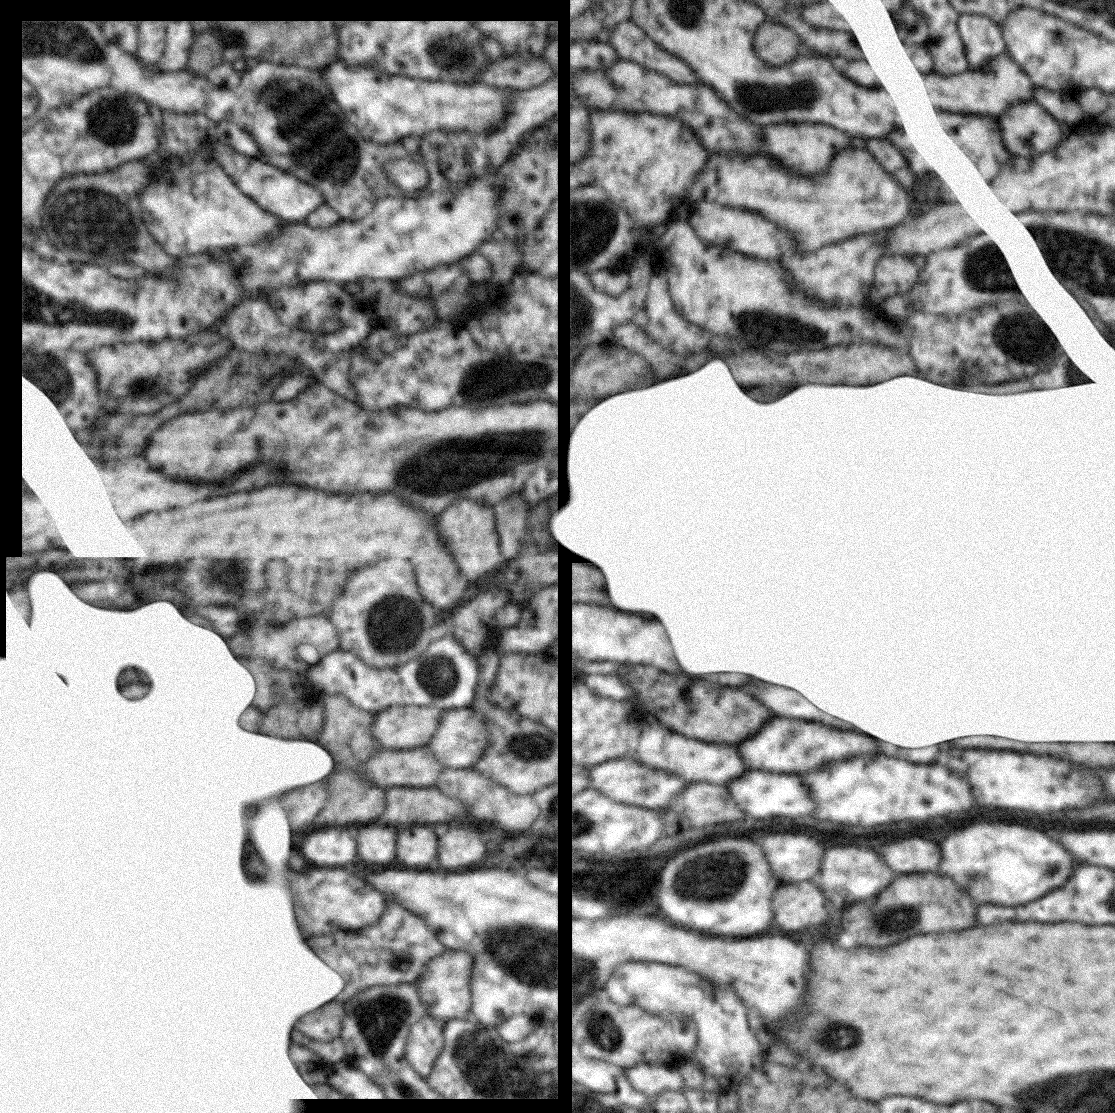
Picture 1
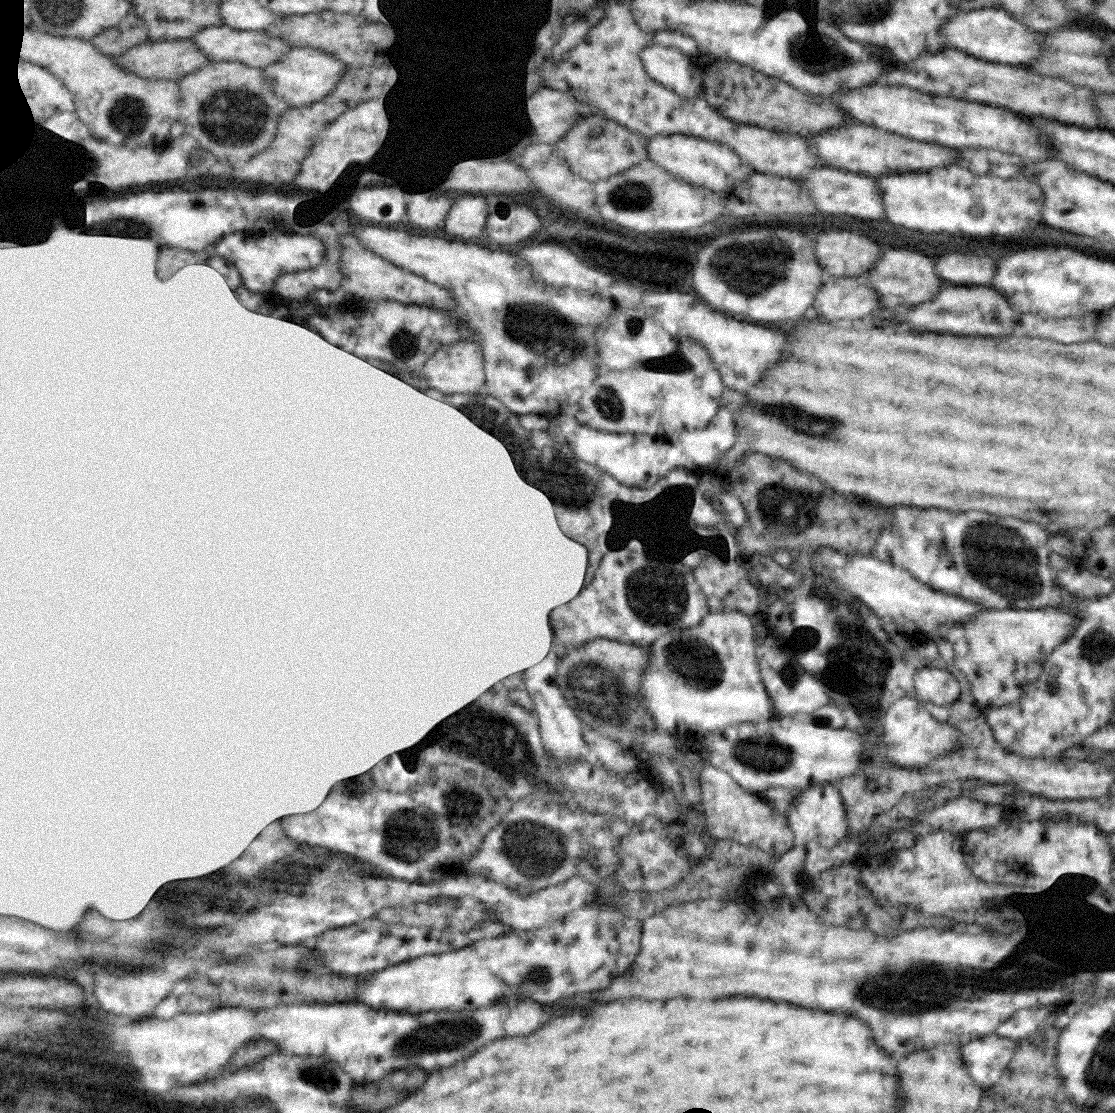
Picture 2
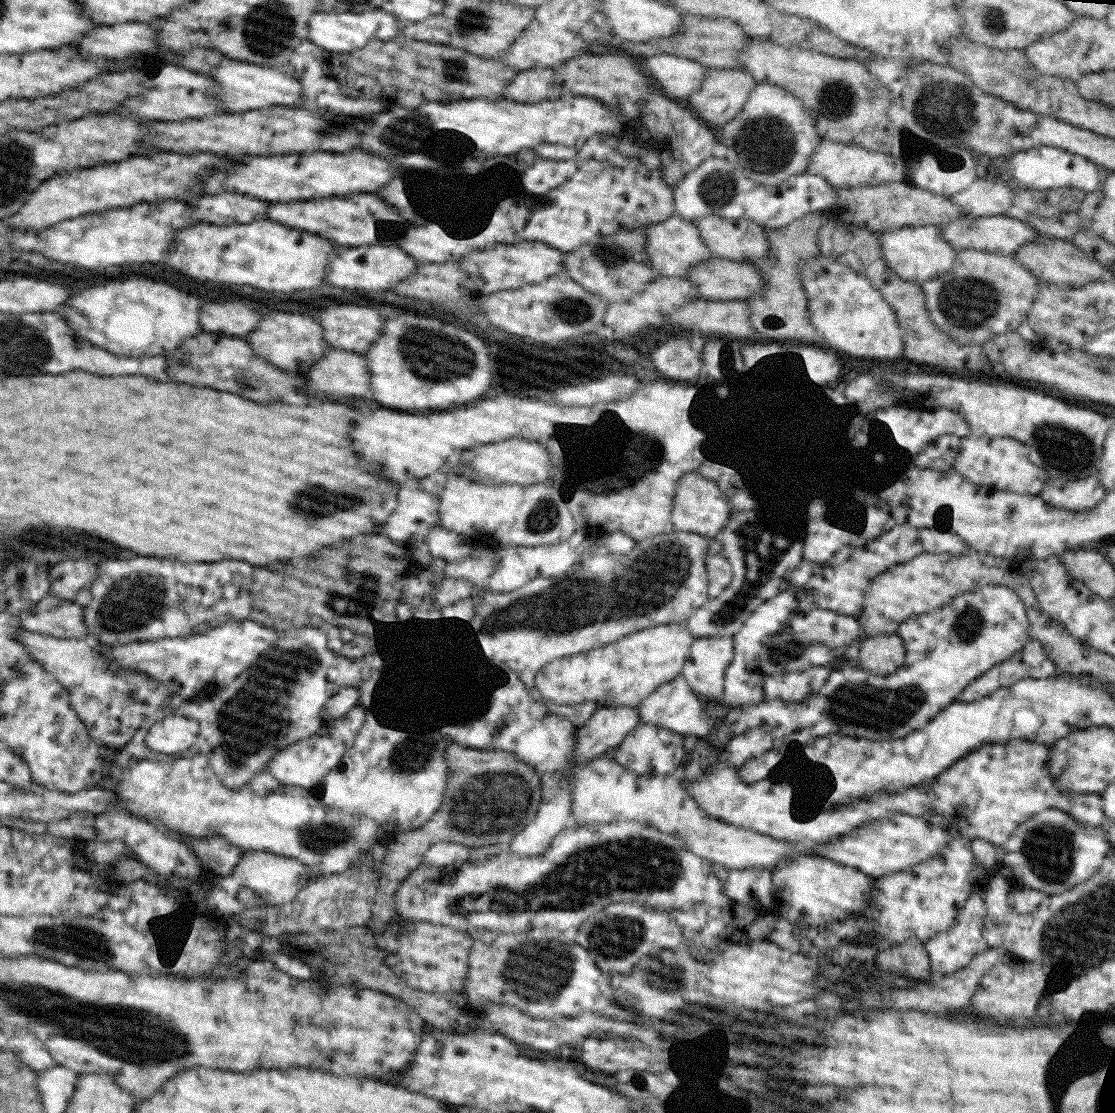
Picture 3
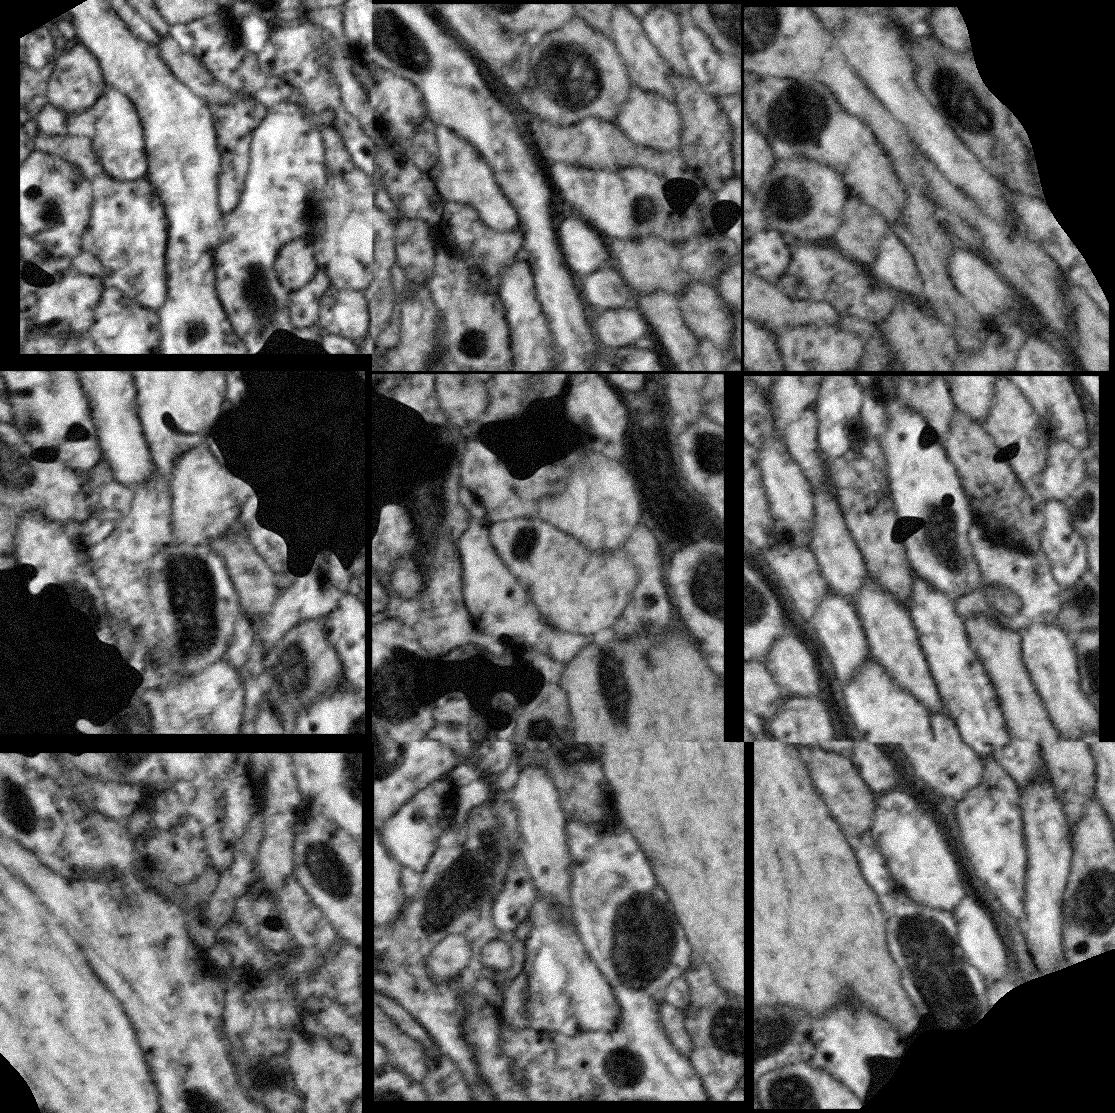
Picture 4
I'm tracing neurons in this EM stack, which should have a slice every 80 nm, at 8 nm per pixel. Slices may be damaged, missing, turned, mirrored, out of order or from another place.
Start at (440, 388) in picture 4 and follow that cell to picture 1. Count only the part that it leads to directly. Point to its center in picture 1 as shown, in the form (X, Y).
(444, 987)

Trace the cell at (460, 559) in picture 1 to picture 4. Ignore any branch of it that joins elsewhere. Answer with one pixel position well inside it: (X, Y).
(894, 264)

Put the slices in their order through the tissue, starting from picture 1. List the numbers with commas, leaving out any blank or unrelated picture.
1, 3, 2, 4

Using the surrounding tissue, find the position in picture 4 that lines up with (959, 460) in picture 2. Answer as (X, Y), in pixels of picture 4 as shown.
(698, 851)

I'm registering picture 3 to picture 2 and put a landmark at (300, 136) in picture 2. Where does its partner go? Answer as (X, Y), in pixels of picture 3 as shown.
(898, 308)

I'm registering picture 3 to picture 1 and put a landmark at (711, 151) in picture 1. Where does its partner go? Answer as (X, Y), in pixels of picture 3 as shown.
(934, 767)

